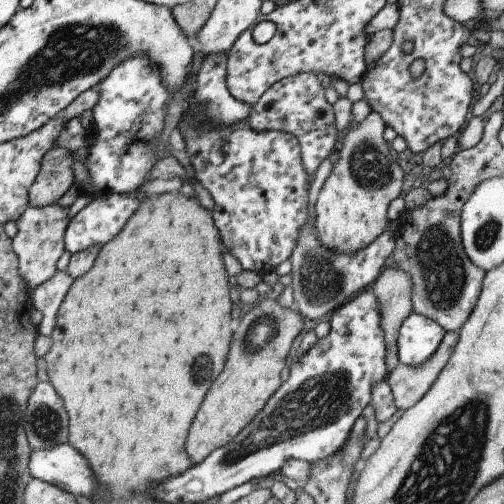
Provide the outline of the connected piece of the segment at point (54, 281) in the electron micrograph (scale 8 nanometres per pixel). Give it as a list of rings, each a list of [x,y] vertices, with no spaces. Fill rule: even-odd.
[[[65,270],[55,271],[30,292],[32,305],[42,314],[38,324],[38,334],[50,336],[57,309],[73,281],[72,276],[68,275]]]

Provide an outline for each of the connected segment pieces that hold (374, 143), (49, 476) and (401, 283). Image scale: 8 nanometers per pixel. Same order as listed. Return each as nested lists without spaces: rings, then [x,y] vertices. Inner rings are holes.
[[[370,111],[365,120],[357,123],[357,128],[347,132],[341,140],[339,159],[318,193],[314,235],[323,248],[334,253],[357,252],[387,228],[387,206],[401,192],[403,171],[381,137],[385,126],[381,116]]]
[[[61,444],[48,449],[31,449],[28,456],[28,474],[63,489],[73,496],[93,499],[97,482],[87,462],[75,448]]]
[[[388,261],[373,280],[371,288],[378,302],[380,326],[384,334],[387,378],[398,363],[396,338],[399,327],[403,319],[412,313],[412,282],[405,271]]]

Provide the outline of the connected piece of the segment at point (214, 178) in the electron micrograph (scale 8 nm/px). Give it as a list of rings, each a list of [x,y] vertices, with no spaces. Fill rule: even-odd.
[[[191,118],[184,122],[181,119],[177,125],[177,130],[181,135],[185,152],[189,158],[189,164],[193,168],[193,177],[211,196],[213,200],[213,210],[211,210],[211,216],[213,216],[213,224],[215,228],[219,230],[219,236],[221,236],[222,246],[226,248],[227,252],[239,262],[244,270],[255,270],[259,275],[264,275],[269,272],[274,272],[275,266],[281,264],[283,260],[288,258],[292,247],[295,246],[298,239],[299,231],[302,225],[306,222],[306,205],[307,205],[307,190],[308,190],[308,174],[302,165],[302,158],[300,157],[300,146],[297,139],[293,135],[289,135],[285,131],[259,131],[253,130],[245,122],[237,123],[234,125],[227,125],[226,127],[203,127],[202,131],[198,131],[197,127],[193,127],[191,124]]]

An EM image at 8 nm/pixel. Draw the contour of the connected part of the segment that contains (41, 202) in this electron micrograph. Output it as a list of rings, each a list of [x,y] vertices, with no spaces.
[[[50,148],[40,162],[39,172],[28,188],[28,206],[46,207],[57,203],[62,194],[74,182],[71,164],[77,160],[66,148]]]

